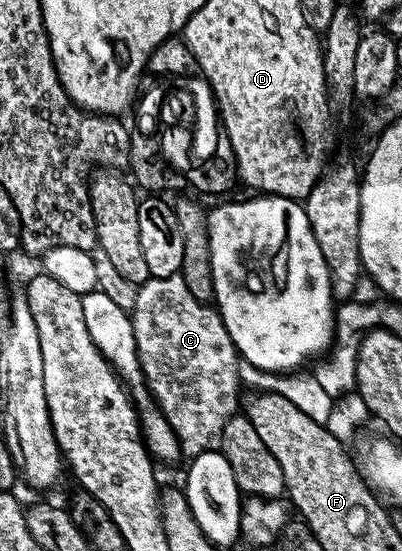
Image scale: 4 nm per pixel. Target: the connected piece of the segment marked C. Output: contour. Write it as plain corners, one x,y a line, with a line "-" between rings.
181,273
172,277
150,278
148,282
141,284
136,305
129,314
132,329
135,330
136,353
139,355
146,387
171,426
172,433
178,438
181,454
193,457
215,450
224,433
224,425
240,407
240,356
234,348
232,337
228,337
228,329
221,315
210,303
196,301
196,297
188,293
188,285
184,285

